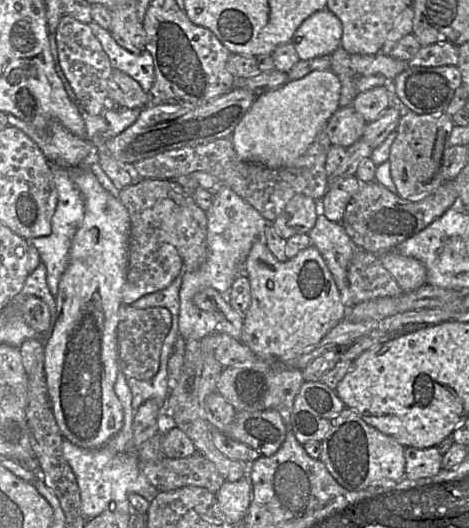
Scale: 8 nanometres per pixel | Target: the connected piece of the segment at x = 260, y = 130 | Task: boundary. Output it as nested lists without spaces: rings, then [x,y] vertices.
[[[314,70],[297,80],[289,80],[284,85],[266,91],[255,101],[235,127],[231,140],[237,155],[247,162],[258,163],[277,169],[292,165],[314,141],[316,135],[325,128],[327,121],[339,108],[341,82],[331,70]]]

